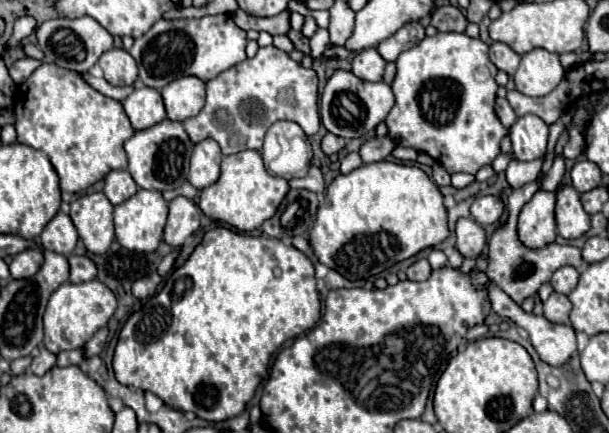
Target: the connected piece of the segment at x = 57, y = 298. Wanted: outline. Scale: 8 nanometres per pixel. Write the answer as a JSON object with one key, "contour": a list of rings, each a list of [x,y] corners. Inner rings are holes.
{"contour":[[[99,279],[87,281],[87,283],[63,283],[53,291],[47,303],[47,311],[43,317],[45,323],[45,347],[51,353],[59,353],[65,349],[81,349],[97,329],[105,327],[111,315],[117,309],[117,299],[113,291],[103,285]]]}

